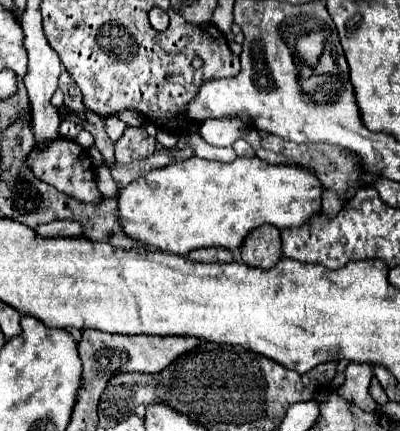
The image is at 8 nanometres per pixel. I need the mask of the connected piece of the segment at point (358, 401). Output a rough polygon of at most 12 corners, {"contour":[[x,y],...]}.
{"contour":[[350,362],[346,382],[336,394],[376,412],[378,404],[370,398],[368,386],[372,366]]}

